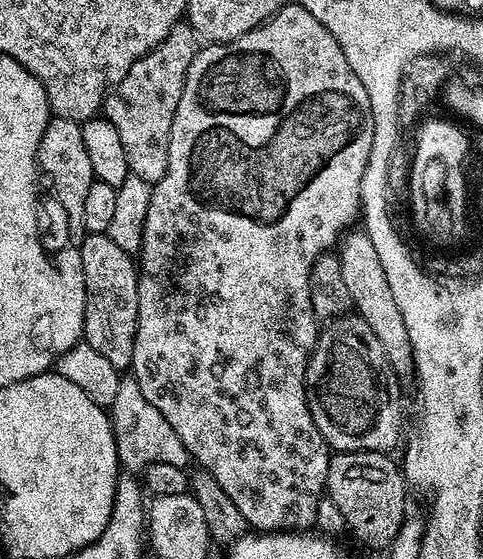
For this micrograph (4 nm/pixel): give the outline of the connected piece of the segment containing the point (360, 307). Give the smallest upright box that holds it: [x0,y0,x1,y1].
[337,231,414,379]

